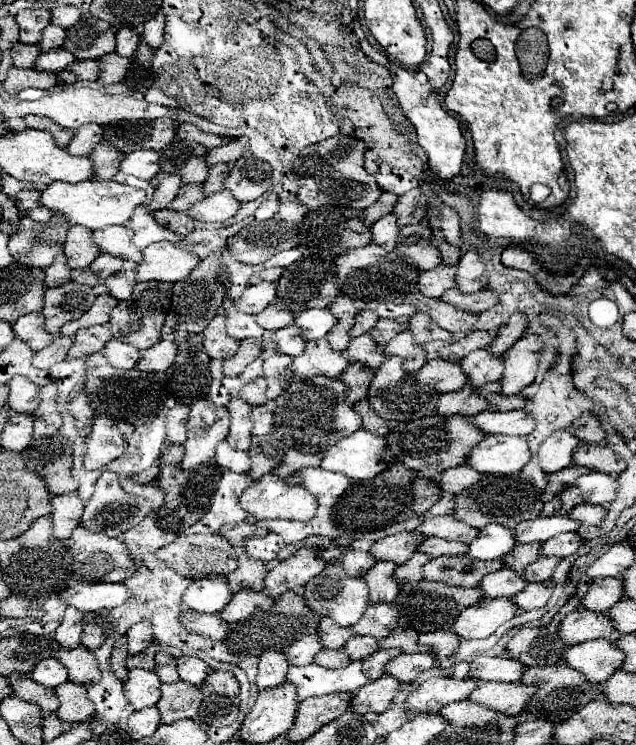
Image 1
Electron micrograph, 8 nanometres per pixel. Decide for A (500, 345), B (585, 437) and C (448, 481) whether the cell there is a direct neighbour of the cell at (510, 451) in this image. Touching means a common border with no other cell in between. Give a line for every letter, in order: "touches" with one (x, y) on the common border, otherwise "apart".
A: apart
B: apart
C: touches (473, 469)

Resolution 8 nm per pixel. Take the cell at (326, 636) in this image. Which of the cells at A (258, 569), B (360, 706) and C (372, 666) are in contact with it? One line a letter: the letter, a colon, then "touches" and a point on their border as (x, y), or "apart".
A: apart
B: apart
C: apart

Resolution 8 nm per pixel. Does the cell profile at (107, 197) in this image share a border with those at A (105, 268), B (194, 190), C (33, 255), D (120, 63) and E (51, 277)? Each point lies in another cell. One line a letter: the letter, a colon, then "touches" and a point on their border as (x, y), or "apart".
A: apart
B: apart
C: touches (65, 219)
D: apart
E: apart

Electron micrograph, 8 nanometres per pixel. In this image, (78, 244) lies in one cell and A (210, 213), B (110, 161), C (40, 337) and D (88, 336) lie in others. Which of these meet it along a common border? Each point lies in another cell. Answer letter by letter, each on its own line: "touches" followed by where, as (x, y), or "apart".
A: apart
B: apart
C: apart
D: apart

